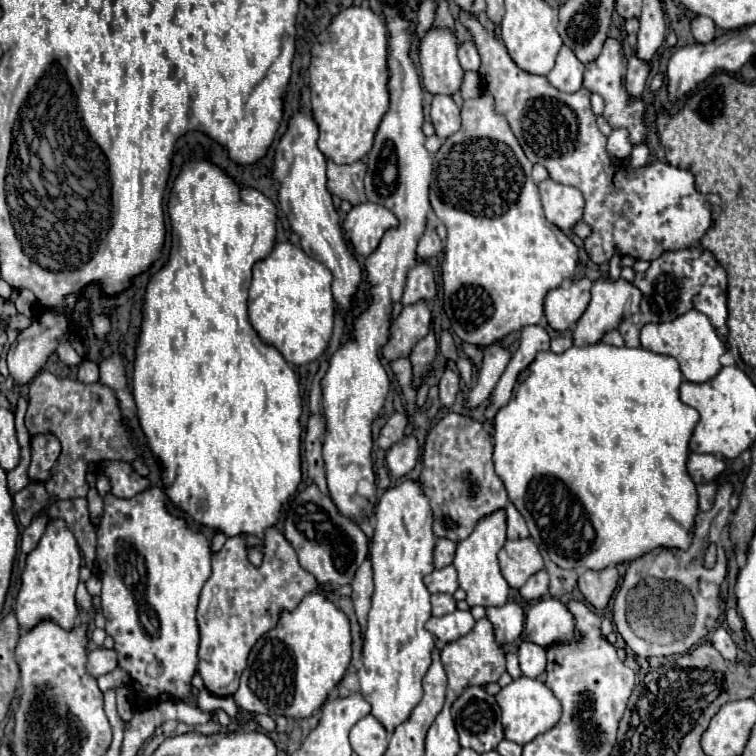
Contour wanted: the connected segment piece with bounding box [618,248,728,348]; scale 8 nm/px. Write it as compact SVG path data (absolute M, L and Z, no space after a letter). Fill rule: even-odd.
M684 248L684 250L670 250L664 252L660 258L650 262L650 268L646 272L638 272L632 280L634 286L638 286L644 294L640 310L624 318L620 322L620 334L624 336L626 346L638 348L640 346L640 330L648 322L670 322L678 318L678 314L684 314L686 310L702 310L714 322L714 328L720 328L726 324L728 312L726 312L726 272L716 262L716 258L700 248Z

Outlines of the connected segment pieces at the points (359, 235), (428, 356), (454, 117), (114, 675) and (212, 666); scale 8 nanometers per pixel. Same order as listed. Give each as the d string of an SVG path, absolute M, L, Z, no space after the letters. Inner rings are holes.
M364 202L354 206L346 214L342 222L342 230L348 236L356 254L370 256L376 250L382 234L396 224L398 220L390 210L372 202Z
M434 322L430 324L430 332L416 344L416 348L412 350L410 362L414 368L414 384L420 386L422 378L426 376L432 358L436 356L436 338L434 338Z
M436 94L434 100L432 100L430 118L432 118L432 122L434 122L436 136L448 138L448 136L454 134L454 130L458 130L458 126L460 126L460 108L458 108L456 102L452 100L452 96Z
M116 668L110 674L104 674L98 678L98 688L102 692L106 692L108 688L120 688L120 686L128 686L128 684L130 684L130 676L122 668Z
M276 526L266 528L262 540L248 534L228 538L222 550L212 556L212 576L204 584L198 604L198 674L206 690L214 696L232 696L256 640L276 626L282 610L294 610L302 596L316 588L318 580L298 564L292 544ZM256 544L262 544L260 566L248 560L248 548Z

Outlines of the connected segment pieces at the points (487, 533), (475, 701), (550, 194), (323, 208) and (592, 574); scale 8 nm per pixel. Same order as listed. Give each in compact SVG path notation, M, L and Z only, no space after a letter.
M498 510L486 518L482 518L482 522L478 522L478 526L474 528L474 532L458 542L456 548L456 556L452 566L458 572L458 582L460 588L466 592L466 602L468 606L504 606L508 600L508 592L510 586L504 580L504 576L500 574L500 566L498 566L498 550L504 546L506 542L506 514L504 510Z
M468 686L452 704L452 720L464 748L490 752L504 738L500 706L482 686Z
M544 180L538 184L542 194L542 206L546 218L558 226L562 232L572 232L574 224L582 220L584 198L574 186L564 186L554 180Z
M308 108L294 112L288 120L286 132L282 134L274 150L272 178L278 182L280 208L286 214L292 230L300 236L302 250L330 268L334 276L334 282L332 282L334 300L340 306L340 310L346 312L362 280L362 270L342 238L342 230L338 222L340 218L332 204L332 196L326 190L326 158L318 150L316 140L318 140L318 126L312 118L312 112Z
M608 566L600 572L586 570L578 578L578 588L584 594L584 598L596 608L602 610L608 606L616 586L618 586L618 570L616 566Z

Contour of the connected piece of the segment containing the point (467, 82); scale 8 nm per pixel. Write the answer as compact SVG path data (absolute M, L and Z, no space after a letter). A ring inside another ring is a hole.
M466 72L464 78L462 78L462 86L460 86L460 94L464 100L470 100L470 98L478 98L482 94L480 90L480 78L476 72Z

